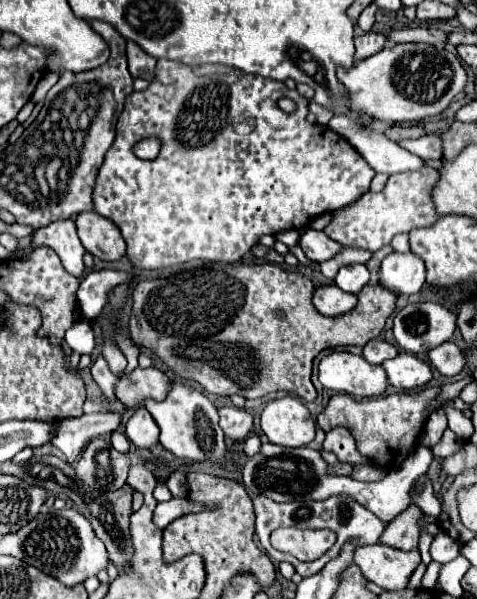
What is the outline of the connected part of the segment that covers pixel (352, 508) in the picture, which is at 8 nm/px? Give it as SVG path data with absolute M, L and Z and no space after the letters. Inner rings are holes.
M262 495L254 497L254 513L256 513L256 535L260 539L260 545L266 549L266 553L274 559L274 561L290 561L294 565L294 569L302 575L302 577L310 577L318 571L322 571L322 567L332 561L338 551L342 551L342 545L350 539L356 539L356 547L362 547L362 545L374 545L378 543L382 531L384 531L384 523L374 517L374 513L366 511L358 501L354 501L352 497L348 495L334 495L334 497L328 497L326 501L312 501L312 503L300 503L300 501L292 501L292 503L274 503L272 499L266 499ZM278 527L302 527L302 529L332 529L338 539L334 543L334 547L330 551L326 551L326 555L318 557L316 561L310 561L310 563L304 563L304 561L298 561L296 557L292 555L282 555L282 551L276 551L272 545L270 545L270 533Z

